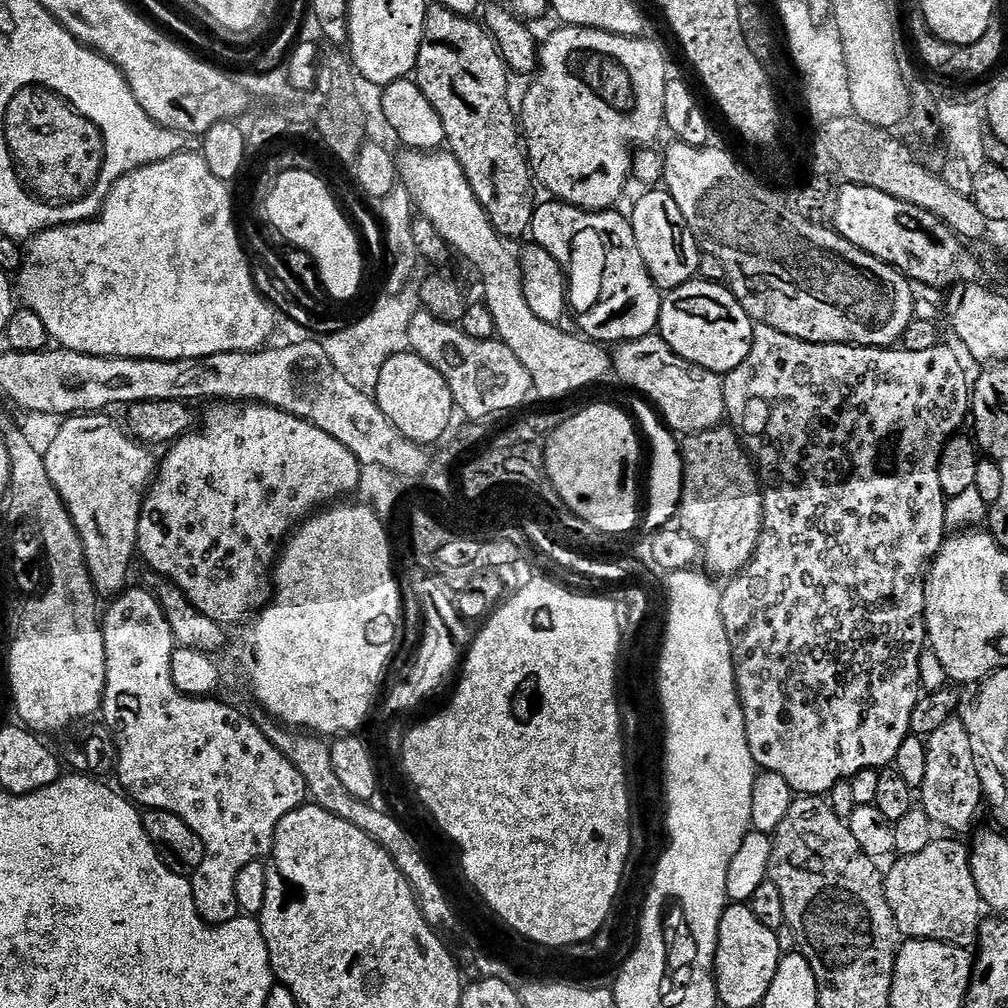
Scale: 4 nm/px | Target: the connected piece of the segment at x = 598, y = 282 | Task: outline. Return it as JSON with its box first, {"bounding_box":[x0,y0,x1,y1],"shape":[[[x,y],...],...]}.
{"bounding_box":[530,202,608,346],"shape":[[[551,202],[552,204],[541,203],[532,215],[532,226],[530,236],[533,236],[535,243],[539,247],[547,250],[551,256],[561,264],[566,266],[566,295],[568,297],[568,308],[576,311],[576,320],[580,323],[579,331],[587,339],[595,341],[603,346],[608,346],[608,278],[596,276],[596,272],[586,272],[586,268],[580,268],[580,264],[570,262],[570,240],[578,234],[580,228],[594,226],[598,224],[598,218],[584,218],[583,208],[574,208],[570,204],[563,202]]]}

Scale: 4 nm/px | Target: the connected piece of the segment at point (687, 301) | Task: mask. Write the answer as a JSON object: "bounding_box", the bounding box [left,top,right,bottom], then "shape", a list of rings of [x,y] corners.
{"bounding_box":[658,278,754,374],"shape":[[[697,278],[690,284],[671,289],[660,302],[658,334],[683,360],[688,360],[707,372],[727,374],[742,366],[742,362],[750,354],[754,339],[754,321],[739,304],[732,289],[721,284],[711,284],[708,280]]]}

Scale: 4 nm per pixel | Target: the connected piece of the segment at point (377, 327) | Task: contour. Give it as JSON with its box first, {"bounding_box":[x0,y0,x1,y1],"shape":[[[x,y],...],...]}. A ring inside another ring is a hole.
{"bounding_box":[318,288,420,388],"shape":[[[407,288],[399,295],[382,294],[380,296],[370,316],[354,324],[349,323],[341,331],[321,336],[318,340],[326,354],[330,354],[330,360],[335,369],[350,383],[361,388],[374,388],[380,377],[380,368],[386,364],[390,357],[401,351],[407,351],[411,347],[408,340],[409,324],[420,310],[420,298],[417,293],[413,294],[413,289]]]}

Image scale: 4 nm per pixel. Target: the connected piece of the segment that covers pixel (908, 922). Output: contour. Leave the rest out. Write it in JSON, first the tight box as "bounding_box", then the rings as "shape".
{"bounding_box":[884,838,982,946],"shape":[[[940,838],[933,839],[932,844],[921,850],[918,854],[913,856],[900,856],[897,859],[897,864],[889,870],[888,876],[886,872],[886,879],[884,880],[884,893],[888,899],[888,905],[892,908],[892,913],[896,916],[896,927],[900,929],[905,937],[913,940],[941,940],[943,944],[955,944],[957,946],[969,946],[968,944],[975,945],[978,937],[982,931],[982,923],[980,924],[980,908],[982,909],[982,901],[978,890],[975,888],[975,880],[971,876],[971,866],[969,864],[969,849],[964,848],[959,844],[959,839],[948,838],[952,840],[940,840]]]}

